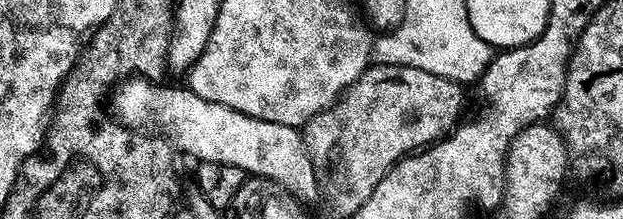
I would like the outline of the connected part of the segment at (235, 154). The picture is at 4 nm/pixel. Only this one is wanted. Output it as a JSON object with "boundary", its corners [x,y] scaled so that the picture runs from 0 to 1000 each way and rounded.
{"boundary":[[[222,370],[197,374],[181,420],[181,521],[196,575],[228,589],[236,562],[238,575],[249,580],[241,584],[249,603],[274,639],[286,635],[284,685],[291,703],[294,689],[295,703],[307,708],[311,735],[379,753],[379,772],[393,781],[396,804],[429,817],[440,836],[441,858],[454,877],[467,872],[459,881],[478,918],[512,904],[510,813],[491,689],[486,603],[480,584],[464,580],[459,562],[406,543],[401,525],[374,507],[371,489],[335,470],[303,406],[284,416],[279,397],[234,402],[215,374]]]}

